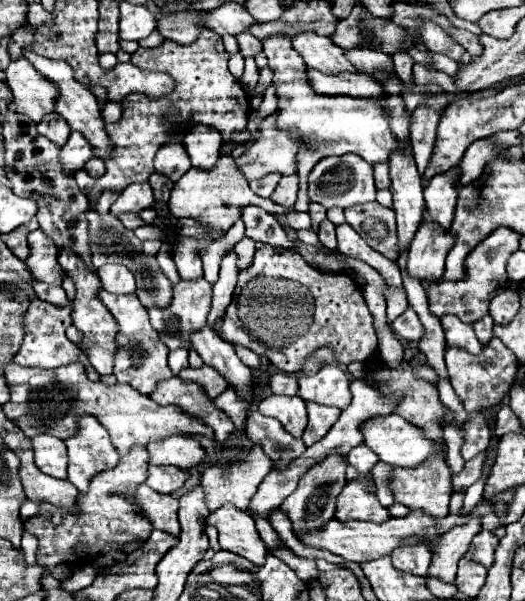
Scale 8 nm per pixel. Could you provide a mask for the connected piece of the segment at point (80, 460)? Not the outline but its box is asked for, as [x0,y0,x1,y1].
[65,417,119,491]

